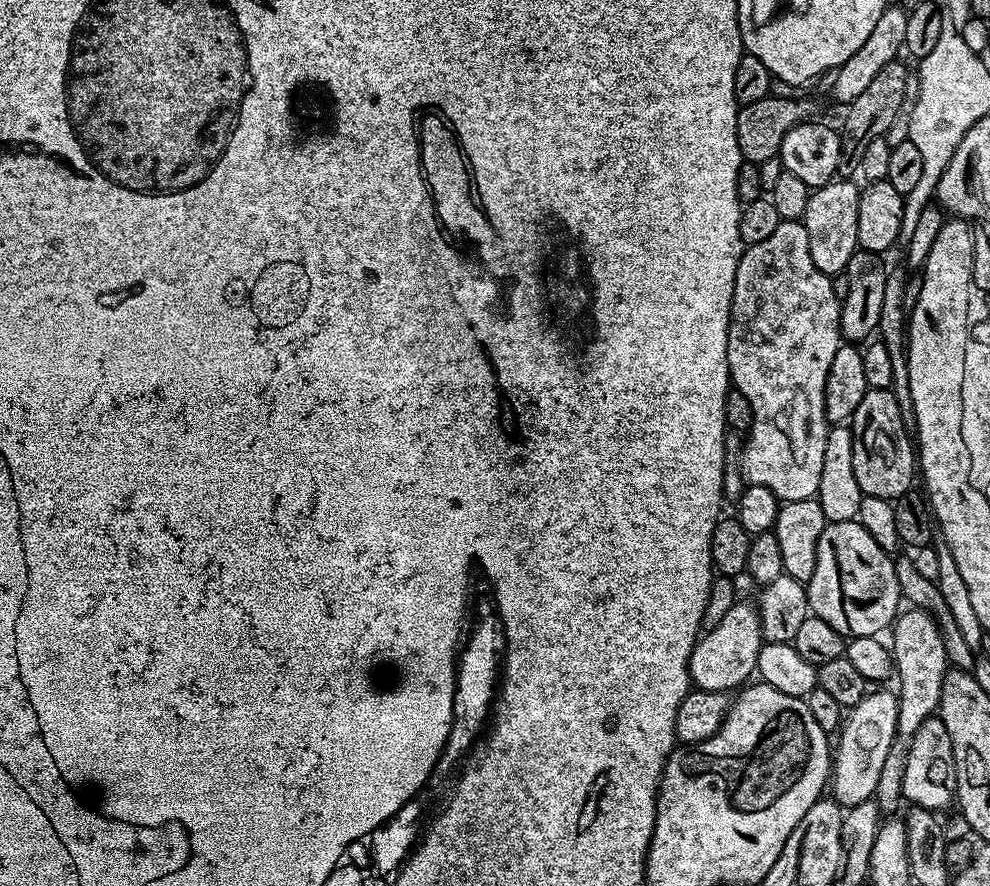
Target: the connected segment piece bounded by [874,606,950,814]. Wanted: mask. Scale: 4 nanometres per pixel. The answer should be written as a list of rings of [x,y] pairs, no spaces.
[[[912,606],[907,610],[897,615],[890,629],[894,676],[897,681],[900,679],[900,688],[898,687],[896,737],[890,746],[890,754],[886,754],[886,762],[882,766],[882,775],[878,777],[874,797],[876,803],[880,805],[881,813],[884,814],[899,813],[896,811],[904,800],[904,771],[906,758],[910,754],[910,742],[914,734],[918,734],[918,726],[922,726],[922,722],[926,722],[926,718],[939,709],[942,678],[950,667],[935,617],[921,608]]]

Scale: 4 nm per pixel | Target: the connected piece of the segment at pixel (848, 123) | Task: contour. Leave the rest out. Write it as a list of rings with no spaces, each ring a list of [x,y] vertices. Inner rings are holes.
[[[895,59],[886,66],[882,66],[882,70],[874,74],[870,86],[866,86],[866,90],[862,90],[862,94],[858,94],[858,98],[854,98],[851,104],[847,105],[845,112],[848,113],[844,116],[844,128],[842,127],[840,132],[839,175],[841,177],[851,177],[853,175],[851,172],[855,173],[859,169],[866,146],[874,138],[889,135],[892,123],[900,116],[900,107],[903,106],[904,99],[906,99],[905,104],[909,99],[908,68],[900,63],[899,59]]]

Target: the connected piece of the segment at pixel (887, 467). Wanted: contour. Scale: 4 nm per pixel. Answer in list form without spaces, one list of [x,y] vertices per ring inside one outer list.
[[[871,388],[862,398],[862,402],[849,421],[850,431],[853,436],[853,458],[854,476],[860,486],[863,495],[882,498],[883,500],[895,501],[902,494],[911,491],[913,480],[916,480],[918,464],[916,461],[916,450],[912,436],[908,434],[902,423],[898,402],[889,388]]]

